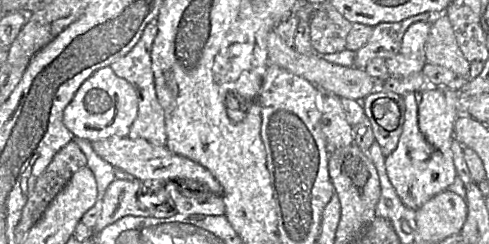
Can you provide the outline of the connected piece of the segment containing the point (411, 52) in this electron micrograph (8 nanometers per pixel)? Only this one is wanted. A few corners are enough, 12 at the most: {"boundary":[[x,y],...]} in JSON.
{"boundary":[[430,22],[407,28],[400,51],[386,60],[389,77],[421,72]]}

